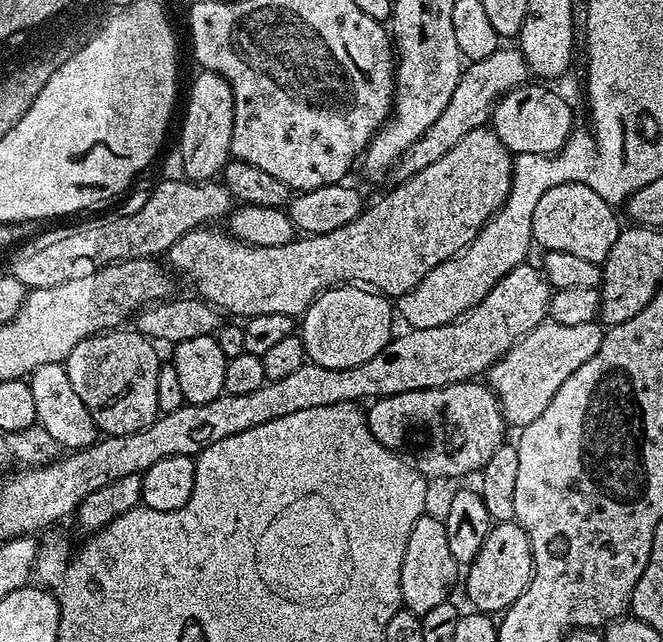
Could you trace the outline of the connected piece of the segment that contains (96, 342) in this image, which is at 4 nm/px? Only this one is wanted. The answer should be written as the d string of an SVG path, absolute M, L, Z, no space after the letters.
M109 330L96 336L86 338L70 350L67 360L63 361L66 374L70 374L70 386L74 386L78 398L90 410L90 418L94 418L97 429L104 436L121 436L134 434L146 426L150 426L161 415L158 406L158 370L162 357L156 353L157 345L135 330Z

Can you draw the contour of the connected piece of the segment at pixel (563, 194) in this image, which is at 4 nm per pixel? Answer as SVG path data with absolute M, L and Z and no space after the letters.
M585 184L550 186L550 190L538 198L538 206L534 206L532 238L537 245L541 244L541 249L575 254L578 258L586 258L586 262L603 265L622 231L622 223L616 217L616 212L613 205L604 201L599 194L594 194L594 190Z

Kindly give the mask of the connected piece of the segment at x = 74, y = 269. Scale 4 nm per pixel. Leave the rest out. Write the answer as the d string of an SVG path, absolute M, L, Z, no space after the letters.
M187 178L164 180L153 187L143 207L134 214L96 216L81 224L64 222L61 228L48 226L45 232L29 235L11 249L7 271L26 290L62 286L70 278L86 278L94 270L122 260L160 258L182 234L201 226L220 222L234 207L234 197L223 183L215 179L193 182Z

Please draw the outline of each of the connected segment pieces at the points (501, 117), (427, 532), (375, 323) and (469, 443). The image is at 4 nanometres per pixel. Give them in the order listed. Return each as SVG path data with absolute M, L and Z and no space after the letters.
M525 82L498 101L492 111L490 127L508 147L509 152L516 156L554 156L562 150L562 146L566 146L568 140L573 139L572 108L552 88L555 87L545 86L540 82Z
M425 514L414 522L410 538L406 542L406 554L402 554L402 578L400 599L407 611L418 617L425 616L434 606L449 603L452 587L457 587L462 576L461 565L450 554L450 541L446 539L446 526L439 515Z
M341 284L327 288L311 306L302 313L304 325L299 325L298 335L304 341L307 359L318 366L345 368L370 362L392 340L394 304L389 297L368 286Z
M484 382L448 384L444 388L419 388L413 392L382 396L367 405L366 415L374 436L387 448L407 454L414 467L432 482L444 480L447 476L479 473L486 462L490 462L494 450L506 442L504 411L492 389Z

